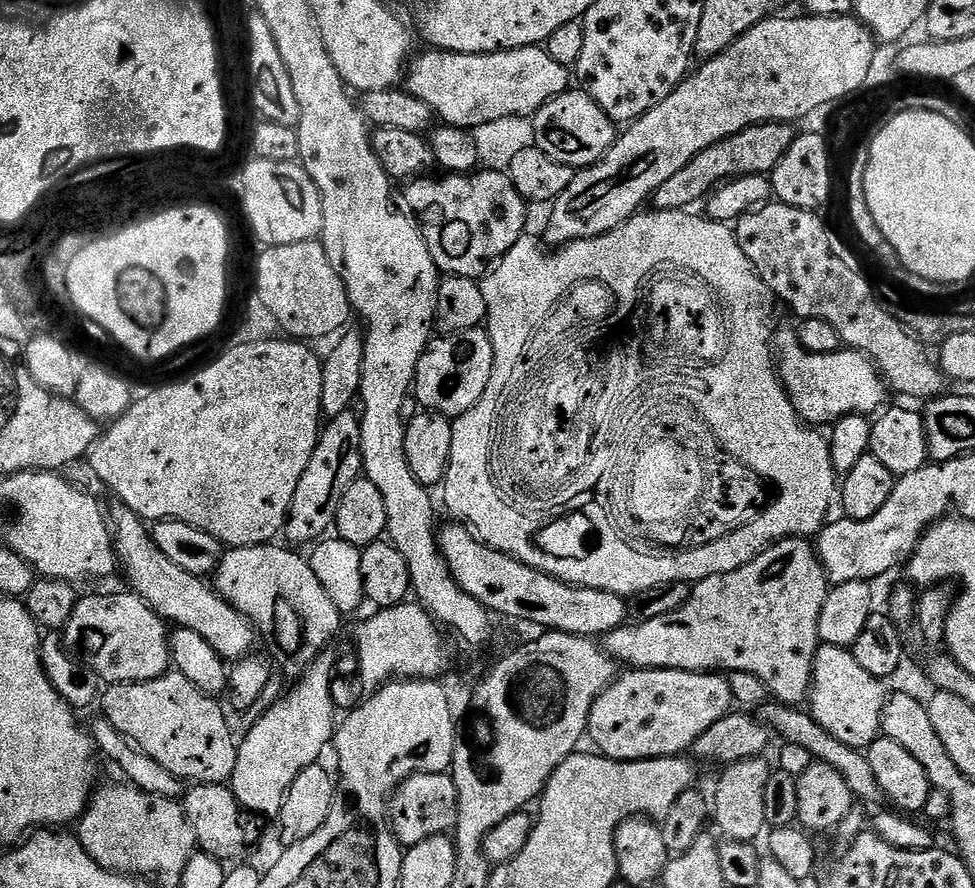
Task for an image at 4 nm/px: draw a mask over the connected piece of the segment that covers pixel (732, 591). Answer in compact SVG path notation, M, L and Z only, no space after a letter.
M784 538L777 544L769 546L765 552L760 552L749 559L746 566L734 570L730 574L722 574L714 578L706 578L695 585L688 593L688 601L678 610L670 614L662 614L662 618L650 618L639 622L629 623L622 628L615 628L613 632L608 632L602 638L602 647L607 656L621 665L627 666L632 670L641 668L669 668L670 670L686 670L687 672L706 672L715 673L717 670L727 670L728 672L745 672L754 674L764 684L769 697L773 701L800 706L809 699L812 686L812 663L816 657L816 649L821 647L822 641L818 634L818 618L822 614L822 602L826 602L830 581L825 573L824 565L820 563L820 558L816 554L815 547L804 538Z

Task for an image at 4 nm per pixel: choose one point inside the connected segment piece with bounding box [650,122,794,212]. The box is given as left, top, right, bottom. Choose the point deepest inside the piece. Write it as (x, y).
(755, 152)

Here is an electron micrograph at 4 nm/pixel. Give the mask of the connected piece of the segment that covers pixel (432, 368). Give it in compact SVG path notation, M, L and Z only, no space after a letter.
M483 327L444 334L439 338L429 343L418 362L414 395L427 411L441 412L444 416L455 418L466 414L482 398L490 382L494 350Z

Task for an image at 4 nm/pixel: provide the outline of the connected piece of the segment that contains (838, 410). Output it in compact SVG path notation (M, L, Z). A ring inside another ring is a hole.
M788 328L782 329L777 336L775 333L774 344L778 349L780 383L788 392L794 410L805 424L831 426L844 416L872 414L881 407L879 404L884 400L886 385L875 364L867 359L863 352L851 350L830 354L807 352L800 345L797 333L793 329L791 332Z

